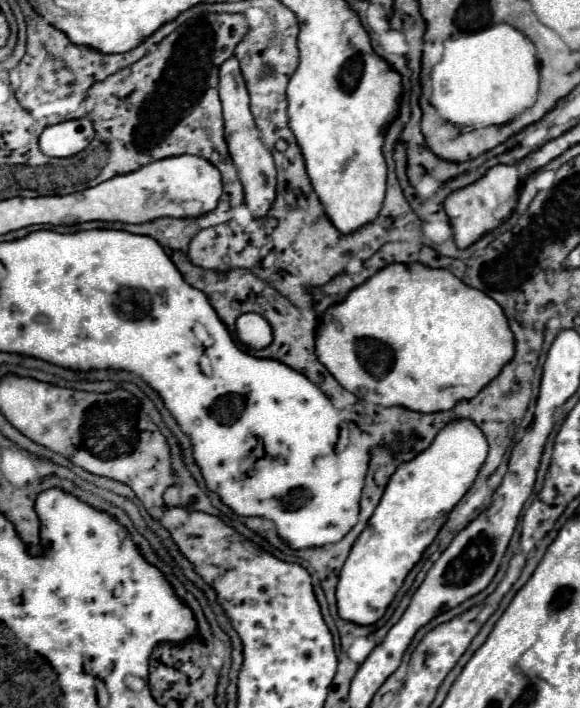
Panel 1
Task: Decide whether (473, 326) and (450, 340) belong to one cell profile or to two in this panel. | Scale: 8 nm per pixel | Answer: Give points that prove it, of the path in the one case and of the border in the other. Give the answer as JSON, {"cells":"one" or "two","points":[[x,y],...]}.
{"cells":"one","points":[[460,331]]}

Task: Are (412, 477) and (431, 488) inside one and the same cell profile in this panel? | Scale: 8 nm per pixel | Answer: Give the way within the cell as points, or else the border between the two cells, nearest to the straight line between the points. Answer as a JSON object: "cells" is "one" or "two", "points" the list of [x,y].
{"cells":"one","points":[[423,484]]}

